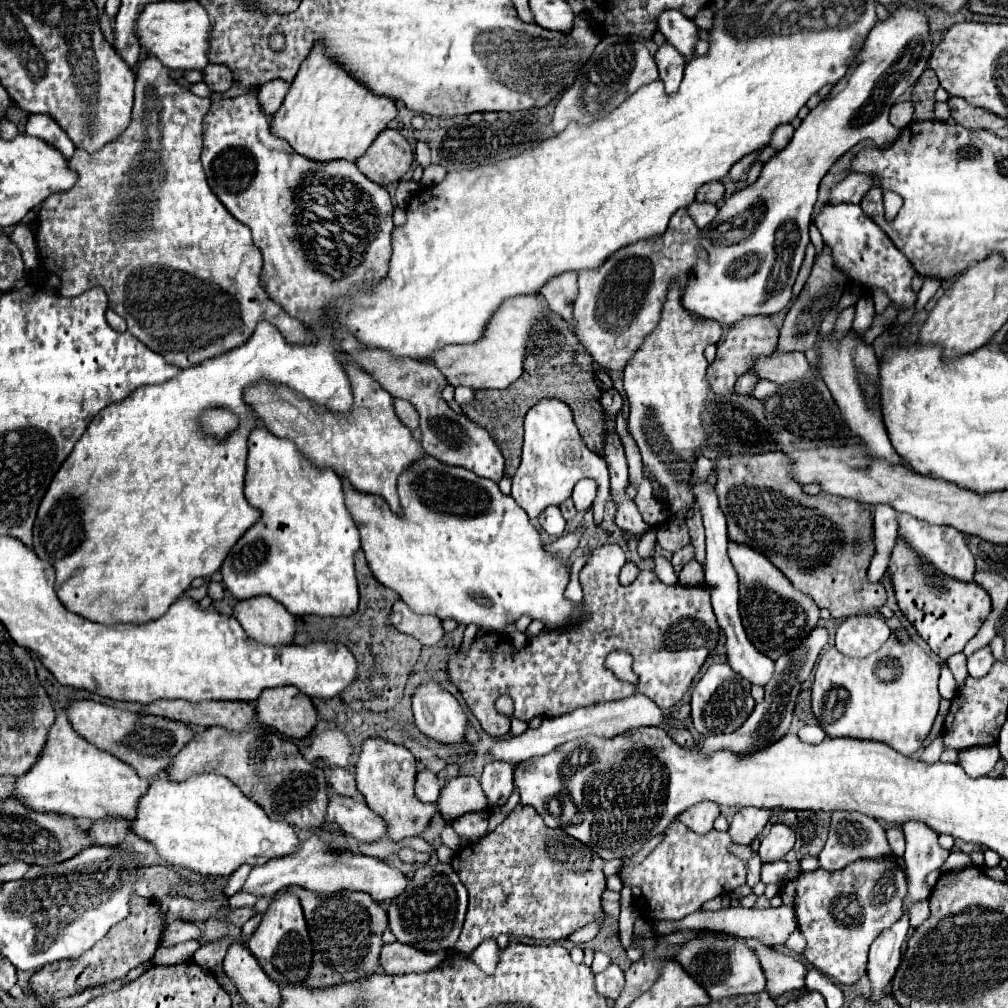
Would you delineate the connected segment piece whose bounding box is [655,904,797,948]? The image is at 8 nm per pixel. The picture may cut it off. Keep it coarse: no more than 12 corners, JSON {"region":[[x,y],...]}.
{"region":[[793,908],[697,910],[655,922],[659,934],[713,930],[783,946],[797,928]]}

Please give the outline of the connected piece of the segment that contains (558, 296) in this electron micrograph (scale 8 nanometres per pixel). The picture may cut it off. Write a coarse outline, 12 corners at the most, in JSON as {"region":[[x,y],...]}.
{"region":[[577,272],[553,276],[543,298],[551,310],[573,324]]}

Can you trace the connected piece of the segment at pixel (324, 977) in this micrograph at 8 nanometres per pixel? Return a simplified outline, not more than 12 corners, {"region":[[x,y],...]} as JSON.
{"region":[[355,890],[301,900],[315,950],[305,986],[377,970],[387,914]]}

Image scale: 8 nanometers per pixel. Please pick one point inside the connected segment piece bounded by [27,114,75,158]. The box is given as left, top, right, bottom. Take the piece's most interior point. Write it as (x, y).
(44, 127)

